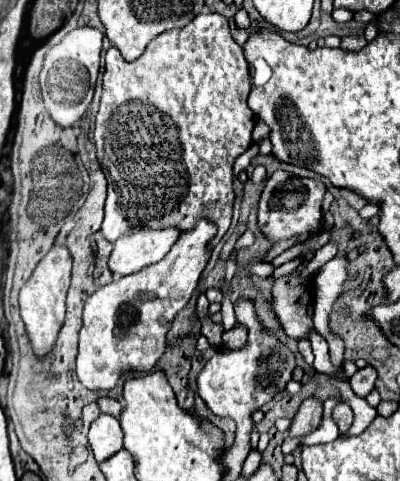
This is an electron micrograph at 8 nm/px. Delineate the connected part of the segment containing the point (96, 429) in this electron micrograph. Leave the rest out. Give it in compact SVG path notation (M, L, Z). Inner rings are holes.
M101 414L89 428L87 434L89 446L93 450L93 456L97 462L103 462L107 458L111 458L113 454L117 454L123 446L121 446L121 426L119 420L109 416L109 414Z

